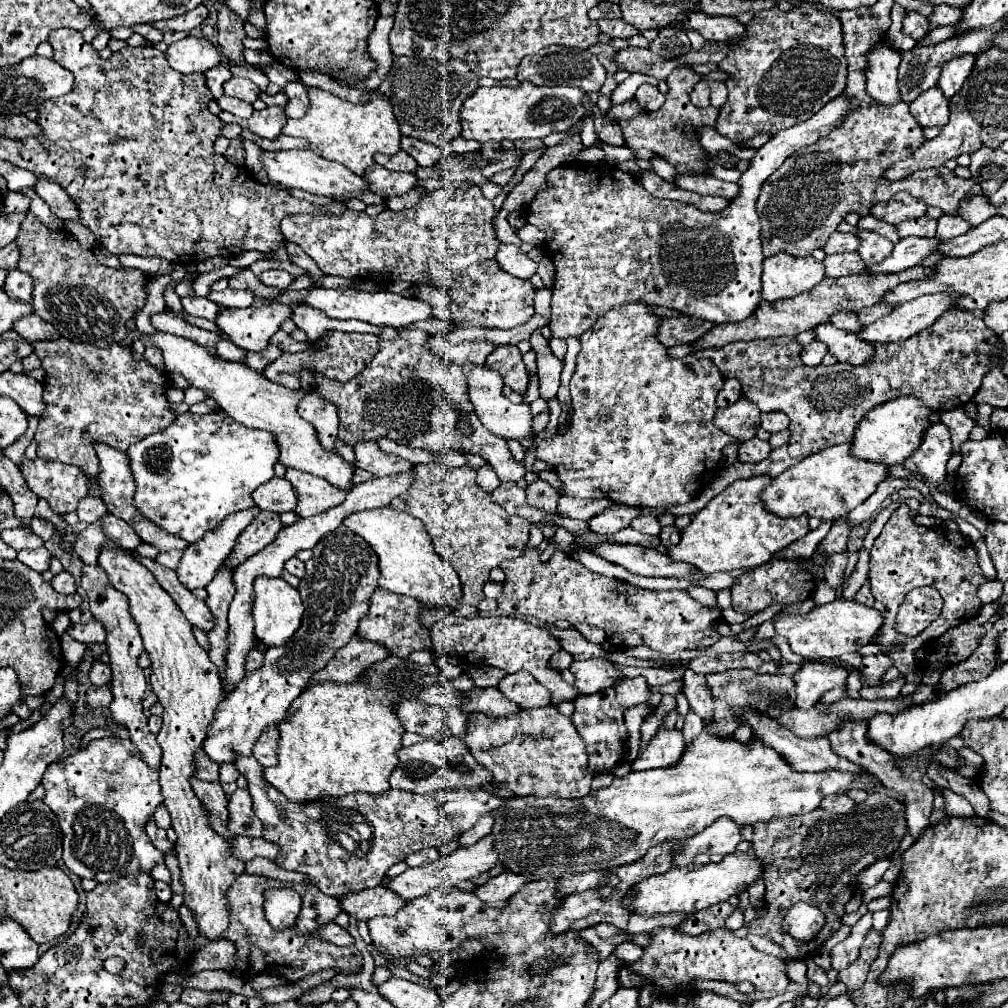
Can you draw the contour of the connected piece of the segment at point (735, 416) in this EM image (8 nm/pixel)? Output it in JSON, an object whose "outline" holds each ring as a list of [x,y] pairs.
{"outline":[[[740,395],[736,403],[716,409],[714,425],[736,439],[752,439],[760,427],[760,409],[756,409],[748,397]]]}

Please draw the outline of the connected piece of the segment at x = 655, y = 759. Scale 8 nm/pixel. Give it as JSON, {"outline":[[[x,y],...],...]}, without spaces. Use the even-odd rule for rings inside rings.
{"outline":[[[662,731],[654,737],[654,741],[648,745],[644,753],[636,757],[636,761],[630,763],[634,771],[640,769],[652,769],[652,767],[672,767],[676,765],[686,749],[686,743],[682,739],[680,731]]]}

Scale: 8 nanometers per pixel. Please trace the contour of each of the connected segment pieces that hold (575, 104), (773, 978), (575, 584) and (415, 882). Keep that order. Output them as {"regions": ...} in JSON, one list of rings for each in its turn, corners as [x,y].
{"regions":[[[[524,81],[518,87],[480,87],[462,105],[462,137],[486,143],[502,139],[544,139],[550,133],[568,131],[586,113],[582,97],[582,89],[576,87],[536,87],[530,81]]],[[[658,927],[652,931],[650,945],[644,947],[644,955],[640,961],[630,965],[634,973],[656,979],[658,985],[672,989],[676,995],[694,993],[694,979],[724,979],[730,983],[750,981],[758,991],[764,993],[782,993],[790,983],[786,975],[786,965],[780,957],[766,955],[750,945],[748,939],[738,939],[728,929],[714,929],[702,935],[686,935],[676,931],[674,927]]],[[[532,547],[524,551],[520,557],[512,561],[504,561],[502,571],[506,573],[504,591],[498,597],[498,607],[502,611],[512,613],[512,615],[530,615],[544,623],[556,623],[558,619],[564,619],[572,625],[588,623],[588,625],[604,629],[608,635],[608,641],[620,649],[648,645],[650,649],[672,653],[672,651],[684,651],[684,649],[704,649],[704,647],[714,645],[720,637],[712,629],[712,625],[720,621],[720,611],[696,603],[686,591],[650,591],[650,589],[634,587],[620,579],[608,579],[608,577],[588,571],[582,563],[574,561],[560,549],[554,551],[554,555],[548,561],[542,561],[540,549]]],[[[486,835],[482,837],[478,843],[474,845],[466,845],[466,847],[458,847],[454,853],[450,853],[448,857],[440,857],[436,859],[434,863],[428,863],[428,865],[420,865],[420,867],[408,867],[402,875],[394,877],[388,887],[392,891],[396,891],[400,897],[404,899],[416,899],[416,897],[422,897],[424,893],[428,893],[430,889],[434,887],[454,887],[458,881],[466,881],[466,879],[472,879],[472,877],[478,877],[486,871],[490,871],[496,863],[498,863],[498,853],[494,849],[494,835]]]]}

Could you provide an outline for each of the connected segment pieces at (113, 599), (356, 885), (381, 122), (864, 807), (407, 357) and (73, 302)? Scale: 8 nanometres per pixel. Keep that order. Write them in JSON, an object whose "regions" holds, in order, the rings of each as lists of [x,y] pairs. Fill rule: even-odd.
{"regions":[[[[84,565],[82,567],[80,587],[88,595],[88,603],[90,603],[90,611],[94,615],[94,619],[100,621],[108,633],[106,645],[108,645],[110,667],[112,667],[112,693],[114,693],[114,699],[110,703],[112,719],[116,723],[122,723],[128,727],[130,741],[134,741],[134,745],[140,749],[144,761],[152,769],[158,769],[160,759],[162,759],[162,749],[156,741],[156,735],[148,729],[148,721],[142,713],[142,697],[146,691],[146,679],[144,679],[144,671],[138,667],[138,657],[144,651],[144,645],[142,645],[136,621],[132,621],[132,615],[128,613],[128,597],[124,597],[124,593],[120,593],[118,589],[112,589],[112,583],[108,581],[108,577],[100,565]]],[[[254,755],[240,757],[234,767],[248,781],[254,813],[264,823],[262,837],[280,845],[276,865],[310,875],[312,883],[332,897],[344,897],[344,893],[358,893],[380,885],[388,867],[404,861],[408,853],[458,839],[480,815],[504,805],[502,797],[480,789],[440,791],[434,795],[388,789],[376,797],[370,793],[350,793],[348,797],[324,797],[324,801],[296,805],[280,791],[274,793],[264,781],[264,767]]],[[[310,87],[310,109],[302,119],[288,119],[284,125],[284,135],[304,137],[310,141],[310,151],[346,165],[356,175],[364,175],[364,169],[374,165],[374,153],[394,155],[400,151],[400,127],[394,119],[394,111],[386,95],[378,89],[368,91],[366,103],[350,103],[338,95],[324,91],[322,87]]],[[[872,793],[864,803],[854,805],[852,811],[844,815],[814,809],[808,815],[776,817],[772,821],[752,825],[752,845],[756,855],[764,861],[764,901],[768,913],[760,919],[754,919],[748,925],[748,931],[770,937],[784,951],[788,951],[792,959],[810,957],[842,925],[844,905],[848,903],[856,887],[856,873],[878,859],[890,859],[898,849],[900,841],[908,833],[904,815],[904,801],[898,801],[884,793]],[[800,881],[804,887],[800,885]],[[796,901],[818,905],[826,915],[824,929],[810,941],[796,941],[780,929],[780,917],[784,917],[786,909]]],[[[380,325],[378,337],[378,353],[362,373],[352,377],[352,381],[340,383],[314,373],[314,391],[338,409],[340,441],[354,447],[356,441],[376,441],[388,437],[412,449],[480,455],[494,467],[502,483],[516,483],[526,475],[524,461],[516,461],[506,441],[496,437],[476,417],[460,365],[444,365],[444,357],[430,351],[430,335],[426,331]]],[[[32,213],[22,221],[20,233],[16,237],[16,245],[20,249],[20,261],[18,269],[28,271],[34,281],[34,293],[32,293],[32,305],[34,313],[42,317],[44,321],[50,321],[62,337],[76,341],[76,343],[90,343],[96,347],[108,347],[112,343],[118,343],[126,337],[124,323],[134,315],[134,311],[144,307],[146,299],[146,283],[148,275],[138,269],[110,269],[102,265],[92,251],[82,249],[78,241],[68,231],[50,231],[46,225],[42,225]]]]}

